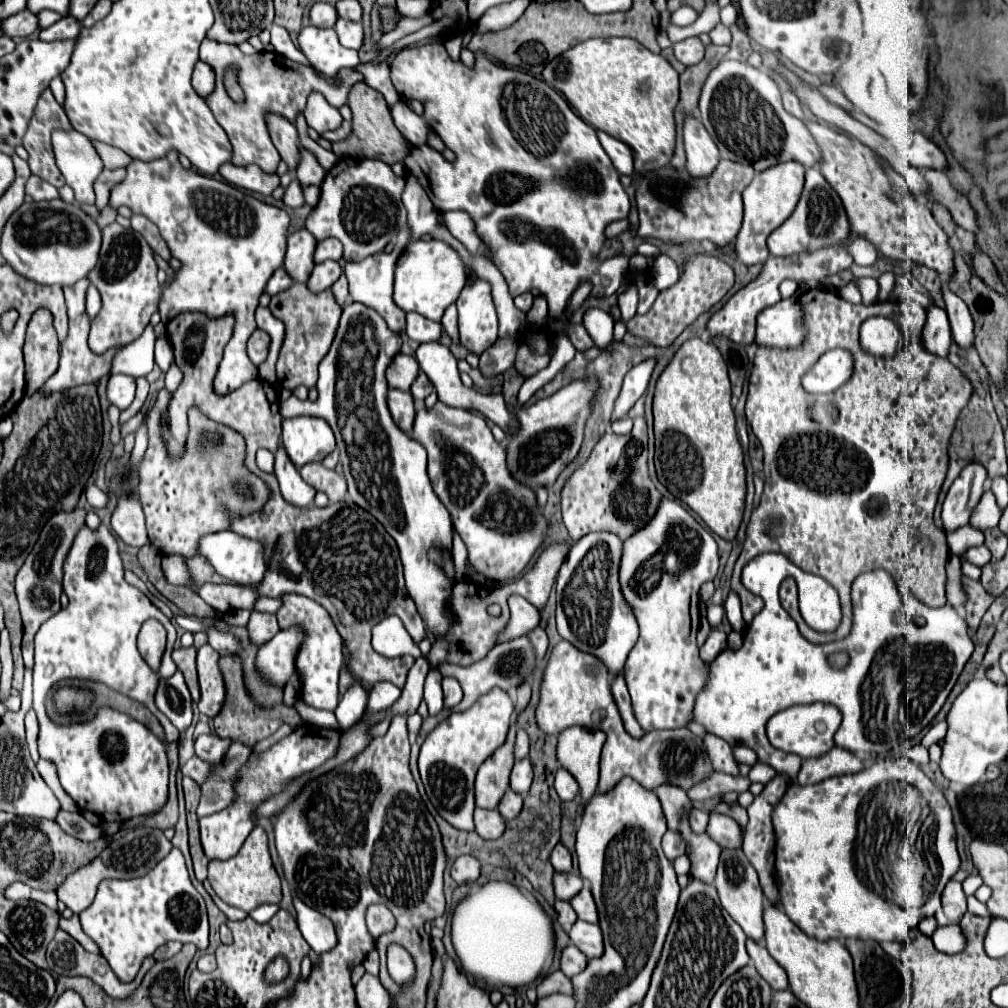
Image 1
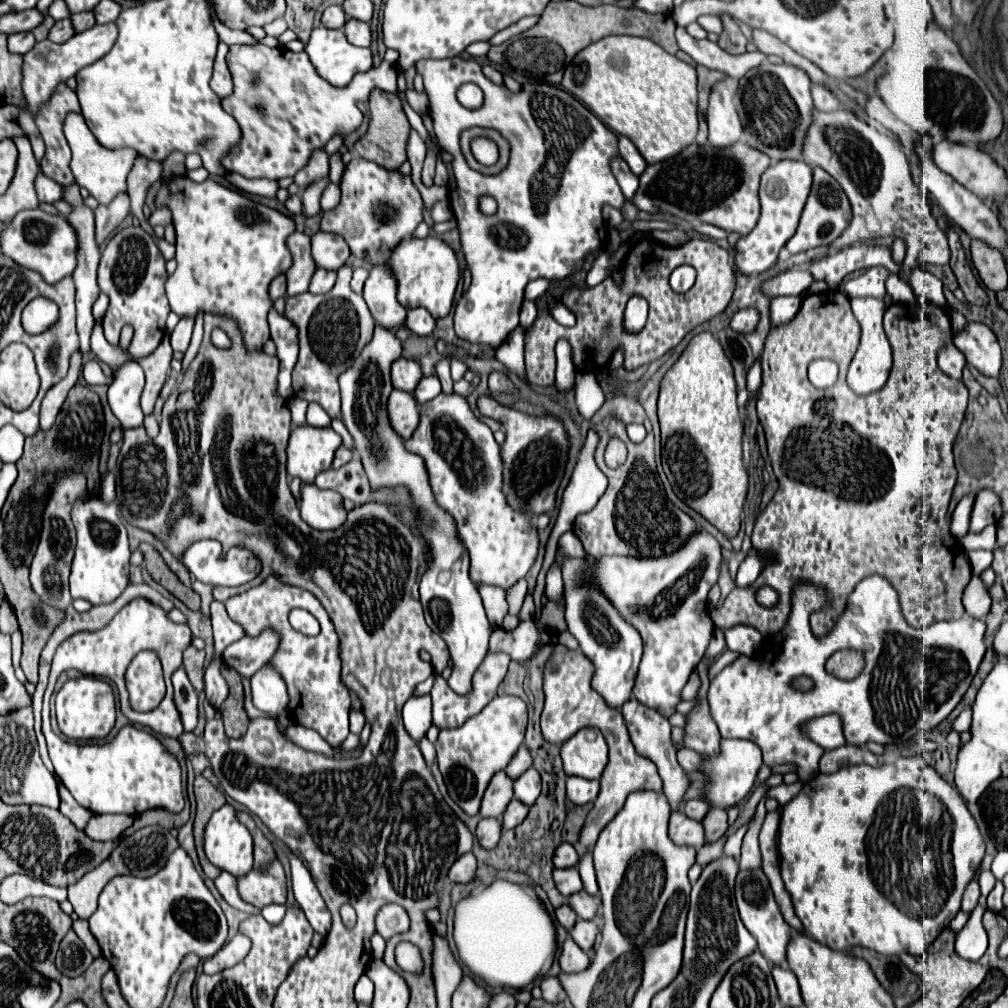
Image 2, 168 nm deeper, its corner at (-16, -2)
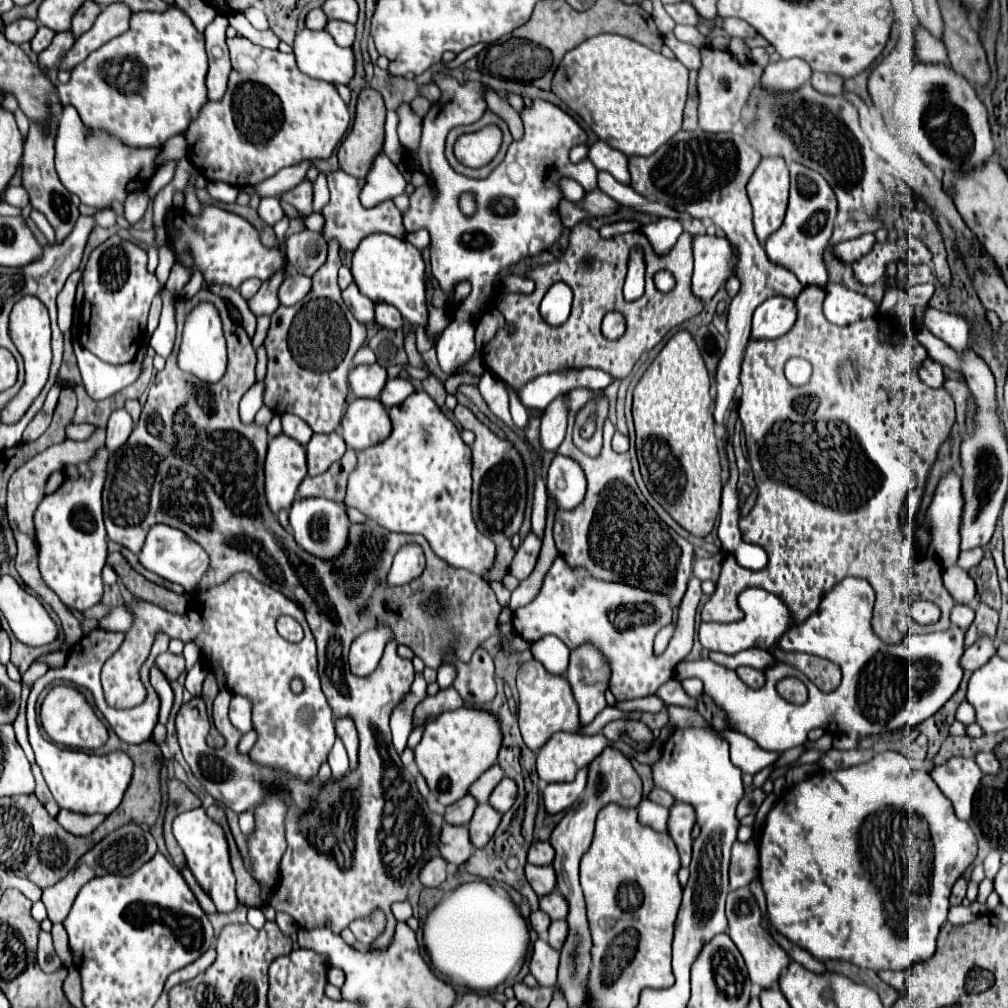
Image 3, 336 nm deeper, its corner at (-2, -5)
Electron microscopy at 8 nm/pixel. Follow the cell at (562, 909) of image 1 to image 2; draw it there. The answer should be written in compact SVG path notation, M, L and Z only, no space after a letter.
M564 903L562 907L556 909L556 919L558 919L558 923L560 923L566 931L570 931L572 925L574 925L574 921L576 921L576 913L572 913L572 909L568 909L568 905Z

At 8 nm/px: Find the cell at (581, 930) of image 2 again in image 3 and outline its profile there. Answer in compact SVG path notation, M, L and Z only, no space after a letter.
M556 920L556 922L552 922L550 924L550 938L548 938L548 942L550 942L550 946L554 948L554 950L562 950L562 944L566 942L566 932L568 932L568 924L564 922L564 920Z

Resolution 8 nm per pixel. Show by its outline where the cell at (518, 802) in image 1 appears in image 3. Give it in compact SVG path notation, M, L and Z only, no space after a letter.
M480 804L476 808L476 812L468 824L470 840L472 840L474 848L482 848L488 844L488 840L498 830L500 820L502 820L502 814L494 812L494 808L490 808L490 804Z

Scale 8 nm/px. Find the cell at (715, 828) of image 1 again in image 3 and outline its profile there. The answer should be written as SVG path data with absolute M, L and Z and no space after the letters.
M676 802L670 808L670 820L668 820L670 828L668 834L672 836L672 840L678 846L680 858L682 858L682 866L690 864L690 856L692 856L692 828L696 824L696 812L690 804L684 802Z

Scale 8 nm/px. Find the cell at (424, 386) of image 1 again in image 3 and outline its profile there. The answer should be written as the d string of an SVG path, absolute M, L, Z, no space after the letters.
M394 378L394 380L388 380L384 390L382 390L382 396L380 396L380 402L386 404L386 408L392 408L392 406L398 406L402 404L402 400L406 400L416 388L412 386L410 380L402 380L402 378Z

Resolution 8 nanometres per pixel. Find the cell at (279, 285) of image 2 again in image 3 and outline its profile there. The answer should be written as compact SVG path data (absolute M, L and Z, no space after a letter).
M252 278L252 280L246 280L242 286L240 286L240 294L246 298L246 300L250 300L250 296L254 296L256 292L258 292L258 288L260 288L260 280L258 278Z

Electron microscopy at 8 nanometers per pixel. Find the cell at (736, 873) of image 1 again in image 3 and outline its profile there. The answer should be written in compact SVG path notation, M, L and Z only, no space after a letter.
M738 888L738 890L732 890L728 894L728 898L726 898L726 918L728 918L730 938L734 940L740 954L744 956L752 982L758 984L760 988L774 986L780 978L782 968L786 968L790 964L790 958L786 956L786 952L782 952L782 948L778 948L778 942L762 928L762 924L760 924L762 912L760 912L760 908L756 904L756 898L750 892L750 888Z

